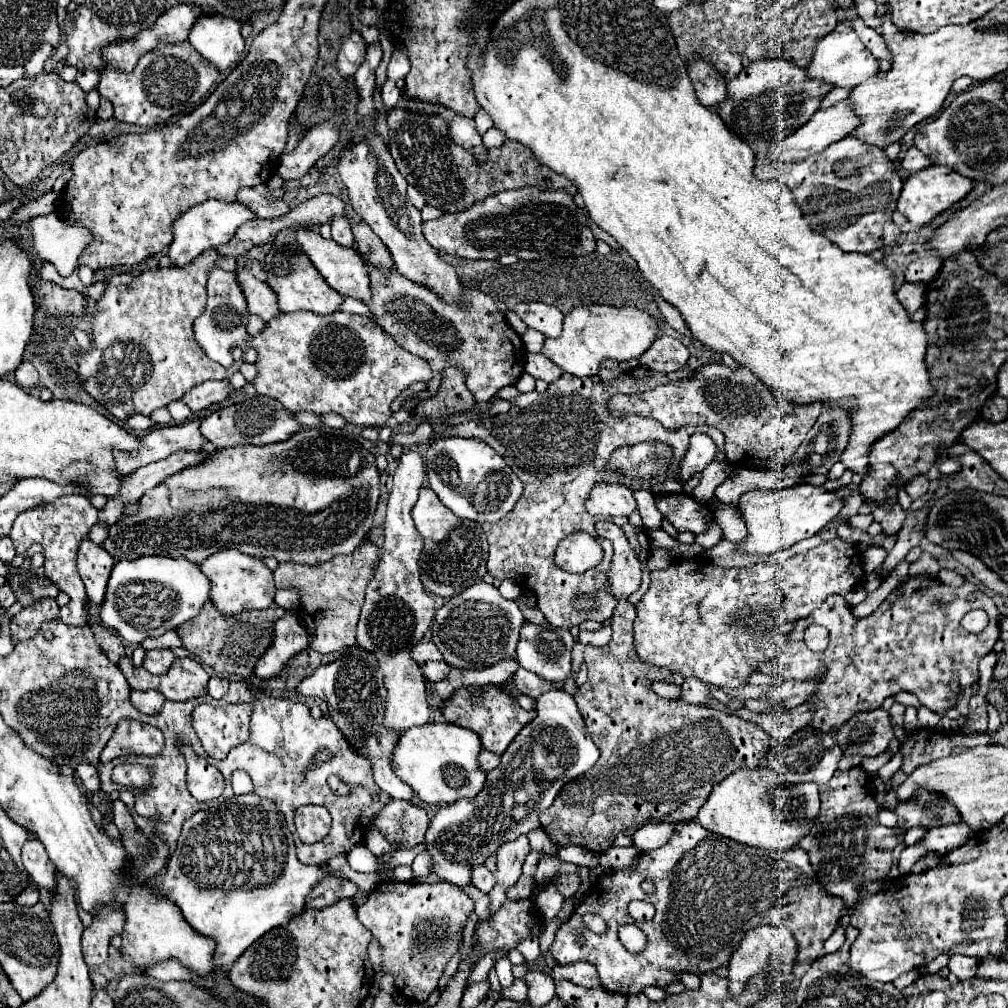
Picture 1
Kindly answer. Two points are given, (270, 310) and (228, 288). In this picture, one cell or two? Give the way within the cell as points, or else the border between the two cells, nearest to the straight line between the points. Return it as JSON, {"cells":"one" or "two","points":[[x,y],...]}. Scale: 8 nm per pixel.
{"cells":"two","points":[[235,273],[239,286],[242,288],[243,296],[245,297],[247,308],[249,309],[250,313]]}

